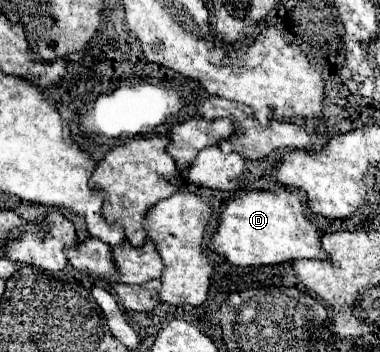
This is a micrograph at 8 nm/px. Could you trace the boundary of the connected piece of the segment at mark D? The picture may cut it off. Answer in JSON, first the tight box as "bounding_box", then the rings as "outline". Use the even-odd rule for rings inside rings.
{"bounding_box":[208,190,326,266],"outline":[[[288,190],[246,192],[232,196],[220,210],[220,218],[208,240],[208,248],[226,258],[232,266],[282,264],[300,258],[326,260],[326,252],[320,248],[320,232],[304,216],[302,198]]]}

